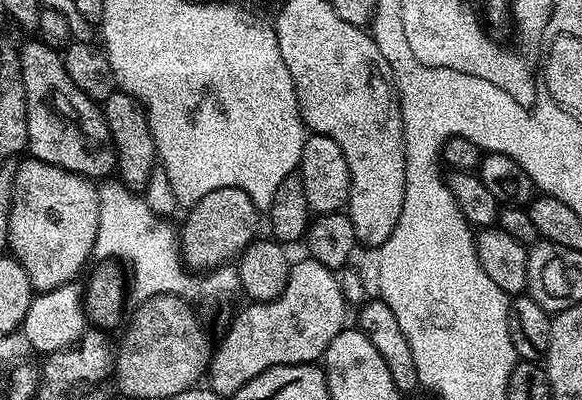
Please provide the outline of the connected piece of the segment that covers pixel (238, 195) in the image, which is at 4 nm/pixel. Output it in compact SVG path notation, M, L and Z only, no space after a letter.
M225 186L212 190L186 209L183 228L178 229L179 254L191 270L215 270L226 260L234 261L260 235L261 213L245 190Z

